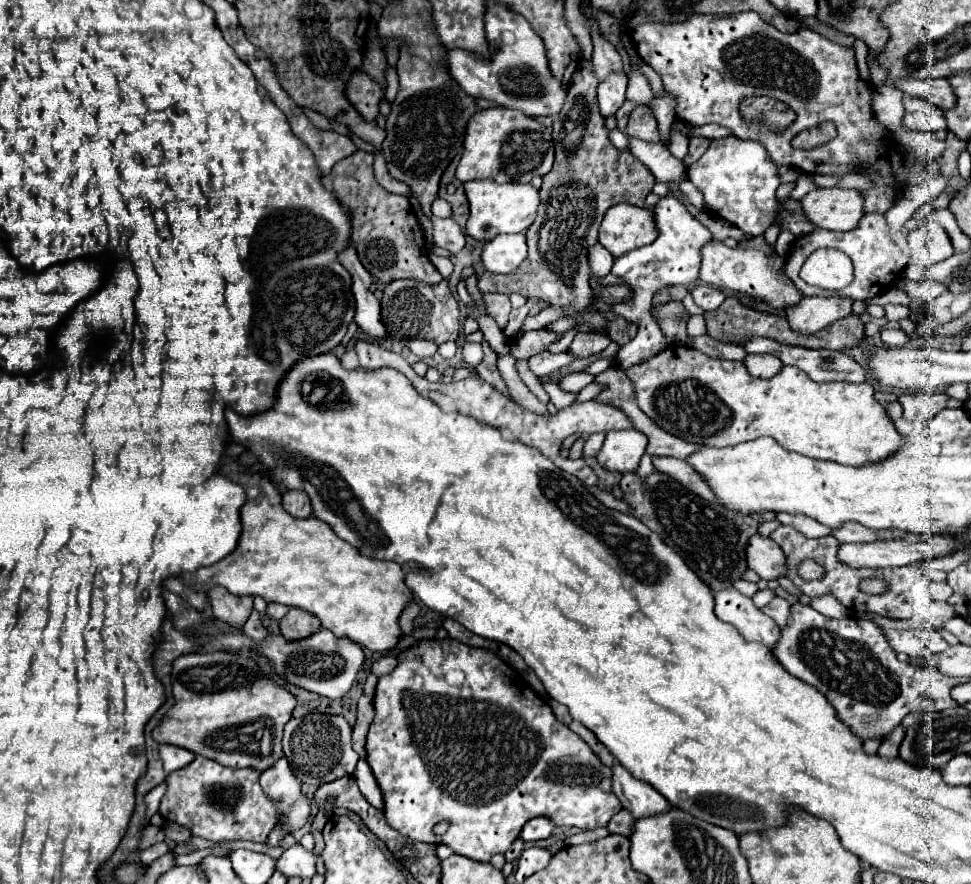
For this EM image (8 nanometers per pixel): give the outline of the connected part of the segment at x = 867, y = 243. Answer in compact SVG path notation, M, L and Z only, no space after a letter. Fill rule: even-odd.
M872 214L872 216L862 216L860 224L848 232L828 232L828 230L818 228L812 234L796 238L796 242L790 246L790 254L786 258L786 276L796 284L796 288L800 288L800 292L804 292L804 296L840 296L840 298L852 298L852 300L866 300L866 298L872 298L872 296L878 296L878 294L890 290L896 284L896 280L902 276L906 262L908 262L908 258L900 252L900 248L890 238L890 228L888 228L884 216ZM818 248L836 248L836 250L846 252L852 258L854 282L846 288L846 292L830 292L830 290L822 290L816 286L808 286L798 276L804 260Z

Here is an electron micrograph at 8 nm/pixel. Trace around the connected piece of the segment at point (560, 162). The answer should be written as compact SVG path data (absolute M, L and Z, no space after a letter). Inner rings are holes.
M584 58L578 66L578 70L572 76L570 90L566 104L562 112L554 118L554 144L556 144L556 160L552 170L544 176L540 192L540 206L538 206L538 216L534 224L528 228L526 238L528 238L528 254L538 254L528 256L528 268L522 268L522 294L524 296L538 296L542 300L548 300L552 306L566 306L568 316L580 314L588 308L592 302L592 292L588 286L590 278L590 264L588 264L588 248L590 244L598 242L598 226L606 214L606 210L614 204L634 204L634 206L644 206L646 194L652 190L656 184L654 174L628 150L618 150L610 140L608 132L604 130L604 118L598 112L598 100L596 100L596 80L592 72L592 60ZM538 238L554 238L554 268L550 262L550 248L540 242L530 242Z

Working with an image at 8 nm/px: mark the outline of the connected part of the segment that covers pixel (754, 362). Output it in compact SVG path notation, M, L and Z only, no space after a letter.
M748 354L746 356L746 366L748 372L754 378L772 378L776 376L776 372L780 372L780 368L784 366L776 356L772 354Z

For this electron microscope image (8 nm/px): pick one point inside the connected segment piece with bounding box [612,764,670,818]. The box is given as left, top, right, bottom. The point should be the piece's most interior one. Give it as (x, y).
(641, 799)

